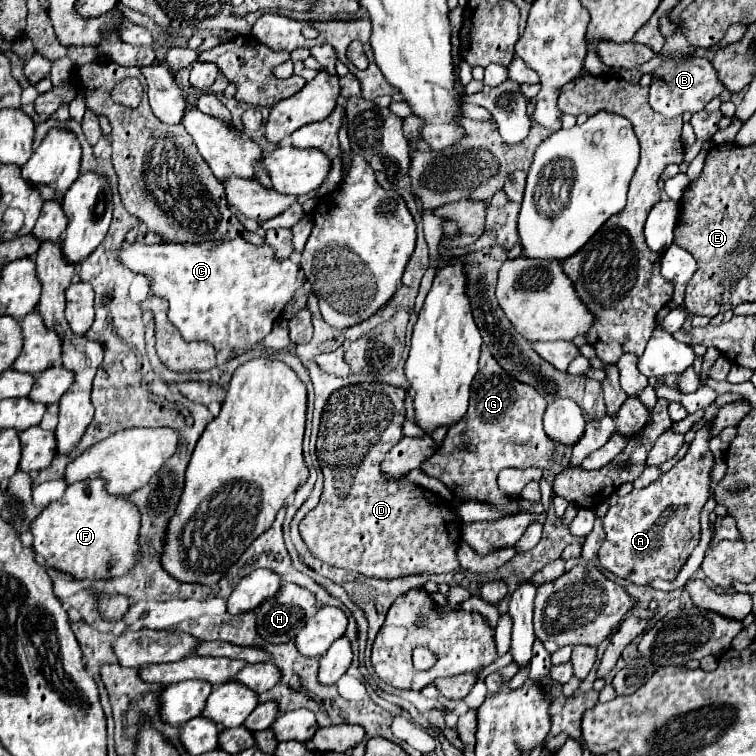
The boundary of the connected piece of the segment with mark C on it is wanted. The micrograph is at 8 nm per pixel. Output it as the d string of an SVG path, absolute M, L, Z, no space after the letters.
M241 238L229 240L229 242L205 242L205 244L151 244L151 246L139 244L139 242L129 244L127 240L123 240L121 250L119 250L119 254L117 254L117 260L119 260L119 264L123 264L125 268L129 268L131 272L143 274L143 276L147 276L147 278L151 280L151 290L153 290L153 294L157 294L157 296L161 296L161 298L165 298L165 300L169 302L169 320L177 326L177 330L181 332L181 336L183 336L185 340L189 340L189 342L193 342L193 340L205 340L205 342L213 344L217 352L223 350L223 348L227 348L227 350L245 350L245 348L255 346L259 340L263 340L263 338L271 332L271 326L273 326L273 322L277 320L277 316L281 314L283 306L293 298L295 290L301 288L301 284L303 284L303 282L297 278L297 272L299 272L299 266L297 266L297 264L293 264L291 260L277 260L277 258L273 258L273 250L271 250L267 244L263 244L261 248L257 248L257 246L253 246L253 244L249 244L249 242L241 240Z

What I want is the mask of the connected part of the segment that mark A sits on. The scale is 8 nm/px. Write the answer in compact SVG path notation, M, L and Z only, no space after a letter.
M713 420L696 431L687 454L659 480L643 490L619 498L603 518L605 540L599 548L599 564L615 576L635 584L649 584L653 576L675 580L693 548L699 544L699 512L711 496L713 454L709 450Z

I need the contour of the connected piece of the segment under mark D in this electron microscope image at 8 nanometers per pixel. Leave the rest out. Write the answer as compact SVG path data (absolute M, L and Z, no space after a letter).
M361 382L335 390L321 414L317 436L317 460L325 476L325 488L315 510L301 522L301 538L317 556L337 568L361 572L365 576L393 580L411 574L445 574L457 572L457 546L461 536L461 518L437 494L413 484L399 486L397 482L383 480L379 464L403 436L401 424L405 420L405 390L391 384Z

